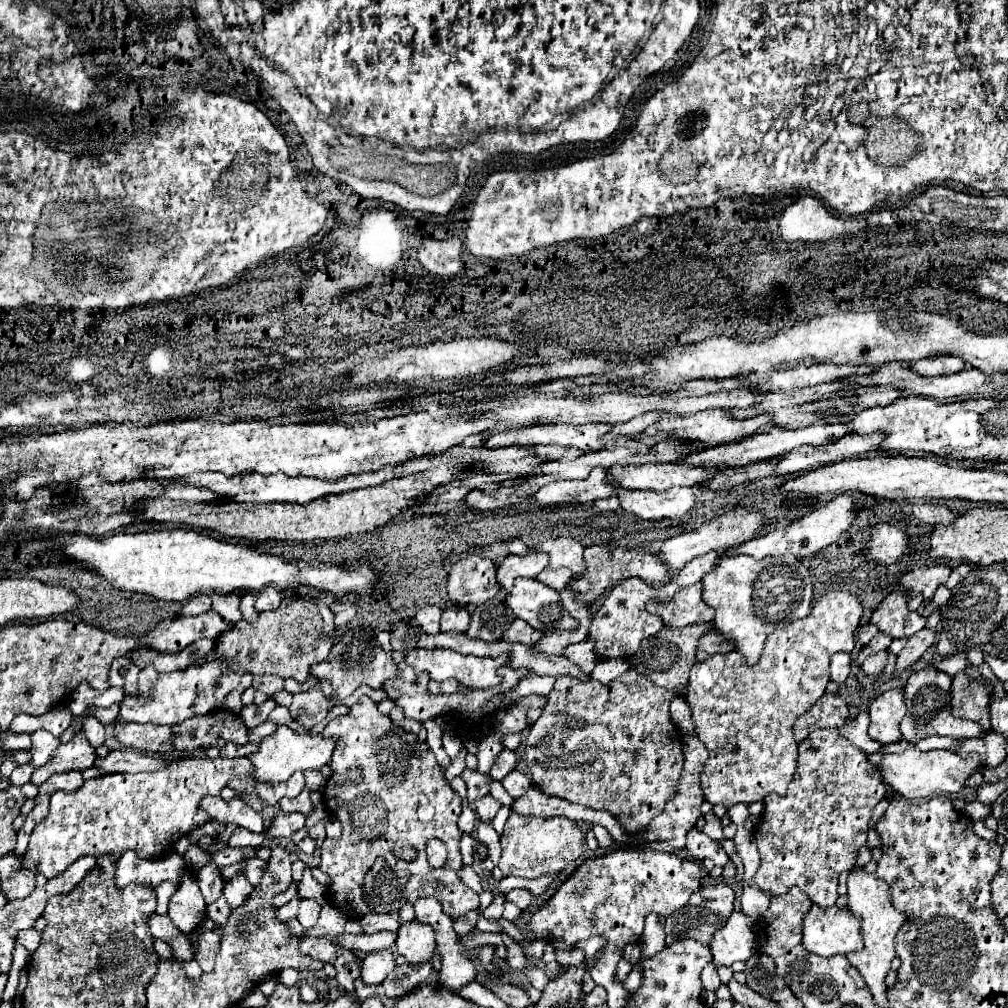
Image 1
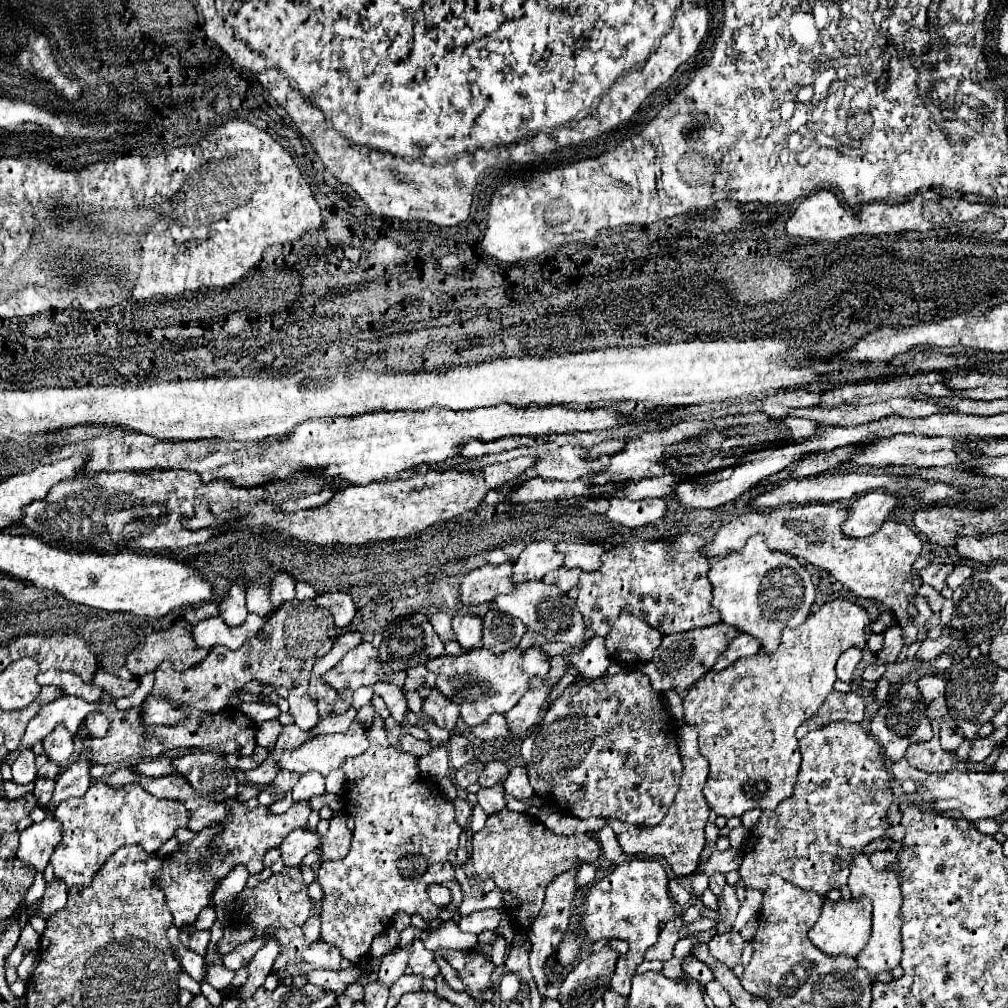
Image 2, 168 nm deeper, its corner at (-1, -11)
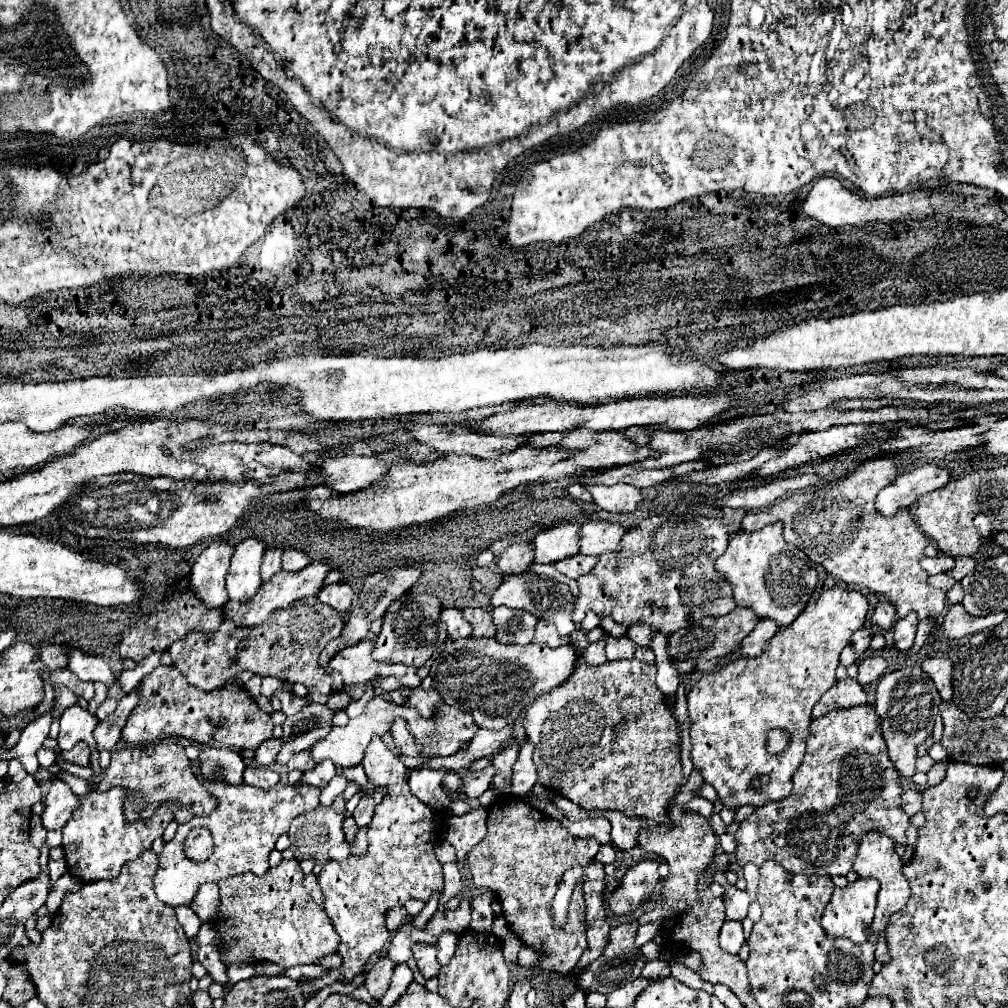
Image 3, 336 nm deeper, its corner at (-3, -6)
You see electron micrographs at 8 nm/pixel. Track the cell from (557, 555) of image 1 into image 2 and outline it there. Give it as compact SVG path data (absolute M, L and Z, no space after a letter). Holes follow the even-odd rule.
M558 543L556 549L566 555L564 567L580 567L584 571L596 571L602 565L606 549L598 543L588 543L588 549L574 549L574 543Z

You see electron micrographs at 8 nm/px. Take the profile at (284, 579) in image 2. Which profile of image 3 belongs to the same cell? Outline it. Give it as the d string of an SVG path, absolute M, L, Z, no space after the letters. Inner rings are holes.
M284 550L284 554L282 554L282 570L286 570L286 572L298 572L308 564L310 564L308 556L300 550Z

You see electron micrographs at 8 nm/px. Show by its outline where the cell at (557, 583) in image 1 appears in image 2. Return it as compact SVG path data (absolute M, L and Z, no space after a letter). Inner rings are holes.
M560 567L560 569L554 569L554 571L546 573L546 575L544 575L544 581L550 583L550 585L560 587L562 591L570 591L570 589L578 583L580 573L582 573L582 569L578 569L578 567L572 567L572 569Z

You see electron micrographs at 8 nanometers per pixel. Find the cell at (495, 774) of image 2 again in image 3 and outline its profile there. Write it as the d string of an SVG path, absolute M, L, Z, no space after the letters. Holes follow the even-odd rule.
M492 764L480 772L472 772L472 774L462 776L462 782L464 782L462 794L466 794L468 798L478 798L482 792L486 792L490 788L492 778L494 778L494 766Z

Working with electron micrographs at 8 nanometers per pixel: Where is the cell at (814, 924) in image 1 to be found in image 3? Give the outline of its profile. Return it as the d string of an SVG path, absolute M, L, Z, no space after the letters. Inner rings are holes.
M858 878L856 882L844 886L844 888L834 888L834 894L824 908L822 914L822 928L830 938L848 938L854 944L864 944L866 942L866 928L874 920L874 908L876 908L876 894L878 894L878 880L874 878Z

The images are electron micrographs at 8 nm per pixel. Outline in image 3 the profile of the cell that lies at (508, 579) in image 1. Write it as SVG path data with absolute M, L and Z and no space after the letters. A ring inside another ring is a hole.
M564 524L540 532L534 540L534 562L554 564L578 554L578 524Z

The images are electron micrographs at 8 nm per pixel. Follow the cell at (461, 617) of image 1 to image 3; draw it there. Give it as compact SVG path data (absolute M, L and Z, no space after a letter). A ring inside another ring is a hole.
M464 608L464 618L472 624L472 636L492 638L496 634L496 626L492 624L492 612L484 608Z

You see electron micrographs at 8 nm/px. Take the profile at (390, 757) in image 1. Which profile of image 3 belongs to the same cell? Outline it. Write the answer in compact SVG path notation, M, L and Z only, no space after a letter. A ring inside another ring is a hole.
M374 738L366 748L362 766L366 770L368 782L378 782L386 788L386 796L376 806L372 822L366 826L368 852L360 858L346 858L342 862L328 860L322 864L318 884L324 892L324 910L340 936L340 956L344 964L338 970L330 970L328 976L310 980L302 984L304 996L314 996L320 988L330 986L338 980L350 982L358 972L362 972L368 958L388 944L386 912L394 906L402 906L408 900L428 902L434 892L444 892L442 864L434 854L434 844L442 838L446 828L446 812L436 812L422 800L418 800L408 786L408 768L400 758L396 758L388 746Z

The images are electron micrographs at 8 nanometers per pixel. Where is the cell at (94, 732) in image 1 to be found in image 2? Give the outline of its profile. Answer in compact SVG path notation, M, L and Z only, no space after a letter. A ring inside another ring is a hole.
M102 711L90 713L84 721L86 721L90 737L104 737L104 733L108 733L108 729L110 729L110 719Z

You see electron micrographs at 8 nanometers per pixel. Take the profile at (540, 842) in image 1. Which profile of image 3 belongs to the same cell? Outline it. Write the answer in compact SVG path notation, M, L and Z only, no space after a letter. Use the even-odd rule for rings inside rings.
M500 794L496 796L496 800L490 804L488 808L486 836L466 854L468 866L470 866L470 874L472 874L472 882L476 888L488 888L496 894L500 906L502 906L502 914L510 926L510 930L528 946L532 946L538 956L540 956L540 964L536 968L548 970L548 972L558 972L558 974L568 974L570 970L574 970L582 958L582 954L588 948L588 940L586 940L586 904L584 901L584 893L582 885L577 886L571 896L569 905L568 918L566 924L562 928L552 926L550 920L550 902L554 898L556 892L556 884L562 878L562 872L566 872L572 866L578 864L588 864L594 860L600 842L596 840L582 840L582 838L570 838L566 828L562 828L562 824L554 818L546 818L540 810L536 810L528 800L524 798L512 798L510 794Z

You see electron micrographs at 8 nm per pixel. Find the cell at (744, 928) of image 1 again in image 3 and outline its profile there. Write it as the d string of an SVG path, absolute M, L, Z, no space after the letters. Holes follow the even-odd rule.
M724 922L718 942L722 946L722 950L730 952L730 954L738 954L742 944L744 944L744 934L742 934L742 924L740 922Z

